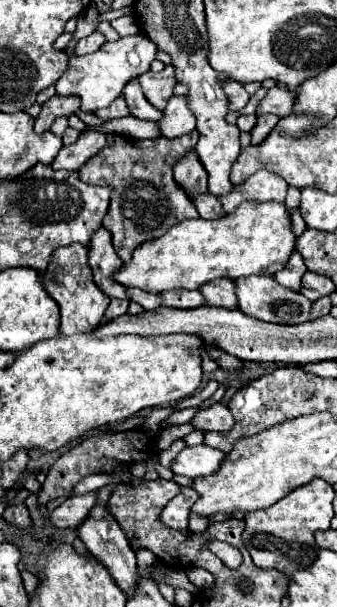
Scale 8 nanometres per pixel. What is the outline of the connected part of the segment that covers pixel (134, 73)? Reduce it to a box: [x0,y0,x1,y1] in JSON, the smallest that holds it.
[55,34,157,112]

